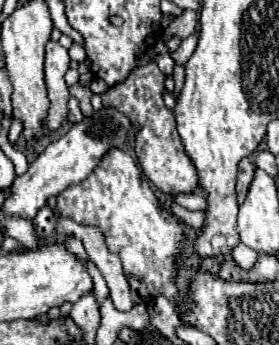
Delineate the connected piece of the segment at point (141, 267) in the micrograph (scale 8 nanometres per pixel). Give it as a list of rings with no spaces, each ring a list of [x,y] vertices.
[[[110,149],[96,169],[78,185],[70,185],[56,201],[60,217],[68,217],[80,225],[98,225],[106,237],[106,245],[122,259],[124,273],[132,273],[148,283],[150,295],[162,293],[174,299],[174,257],[184,241],[180,221],[170,213],[164,215],[160,201],[144,181],[140,167],[120,149]]]

